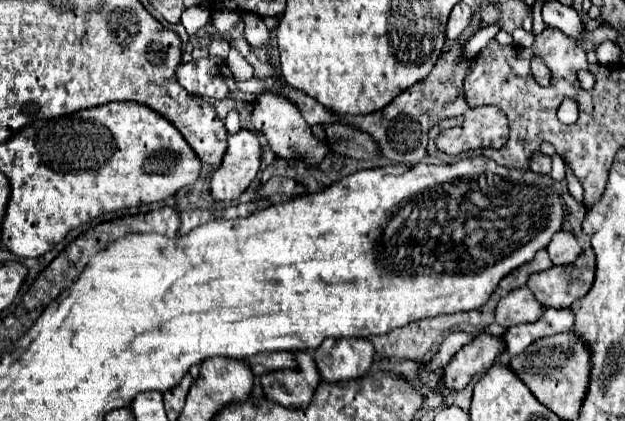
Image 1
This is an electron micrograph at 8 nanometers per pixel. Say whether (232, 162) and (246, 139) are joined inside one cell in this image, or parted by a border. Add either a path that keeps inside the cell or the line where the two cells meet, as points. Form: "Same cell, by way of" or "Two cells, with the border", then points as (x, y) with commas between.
Same cell, by way of (241, 137)

